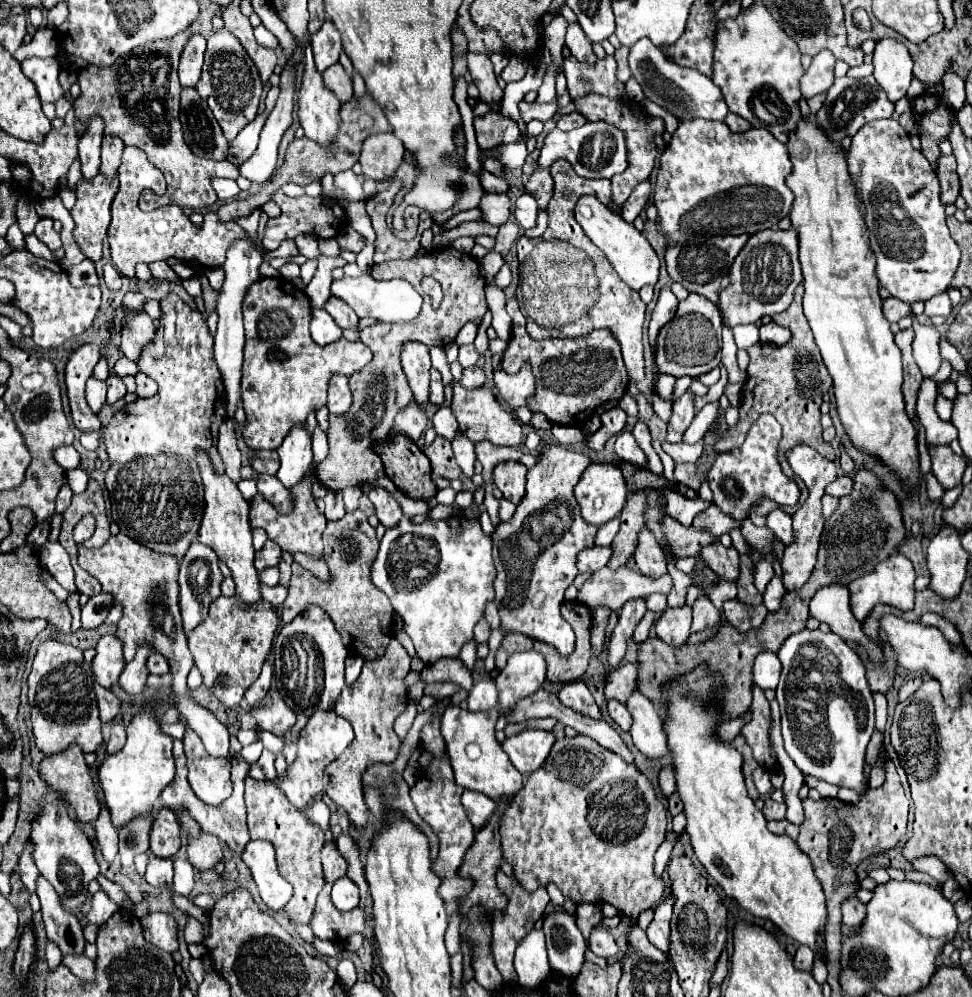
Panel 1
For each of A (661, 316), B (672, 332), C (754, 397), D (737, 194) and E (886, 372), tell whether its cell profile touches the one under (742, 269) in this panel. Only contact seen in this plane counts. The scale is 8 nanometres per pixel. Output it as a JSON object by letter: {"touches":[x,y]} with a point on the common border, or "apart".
{"A":"apart","B":{"touches":[720,314]},"C":{"touches":[790,303]},"D":{"touches":[763,230]},"E":{"touches":[798,248]}}

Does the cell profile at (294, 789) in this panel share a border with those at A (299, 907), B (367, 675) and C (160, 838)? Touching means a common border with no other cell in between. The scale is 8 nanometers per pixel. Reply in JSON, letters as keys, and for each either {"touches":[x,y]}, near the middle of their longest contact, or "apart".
{"A":{"touches":[288,798]},"B":{"touches":[343,751]},"C":"apart"}

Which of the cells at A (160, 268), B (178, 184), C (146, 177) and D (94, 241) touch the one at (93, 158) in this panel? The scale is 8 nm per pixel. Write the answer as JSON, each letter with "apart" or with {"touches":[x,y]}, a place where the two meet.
{"A":"apart","B":{"touches":[103,123]},"C":"apart","D":{"touches":[90,179]}}

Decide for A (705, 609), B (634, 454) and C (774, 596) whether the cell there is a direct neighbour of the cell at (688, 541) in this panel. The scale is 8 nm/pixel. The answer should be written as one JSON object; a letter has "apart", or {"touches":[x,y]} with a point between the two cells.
{"A":"apart","B":"apart","C":"apart"}

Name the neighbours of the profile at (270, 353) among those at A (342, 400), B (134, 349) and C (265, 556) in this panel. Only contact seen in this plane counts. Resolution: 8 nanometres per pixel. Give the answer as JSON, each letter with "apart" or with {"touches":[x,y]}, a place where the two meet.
{"A":{"touches":[328,382]},"B":"apart","C":"apart"}

